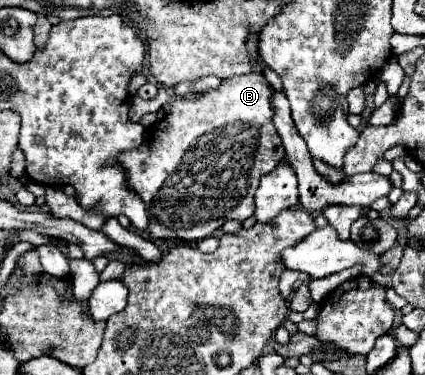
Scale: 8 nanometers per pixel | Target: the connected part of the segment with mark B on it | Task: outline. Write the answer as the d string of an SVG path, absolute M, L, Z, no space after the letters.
M262 73L234 75L222 79L220 87L200 95L174 99L168 113L150 125L144 133L144 143L132 151L124 151L116 157L116 163L126 169L128 187L140 195L146 205L150 223L148 233L154 239L180 239L198 243L214 235L228 221L246 221L254 215L254 193L262 175L270 173L282 159L284 149L274 129L272 117L272 89Z

